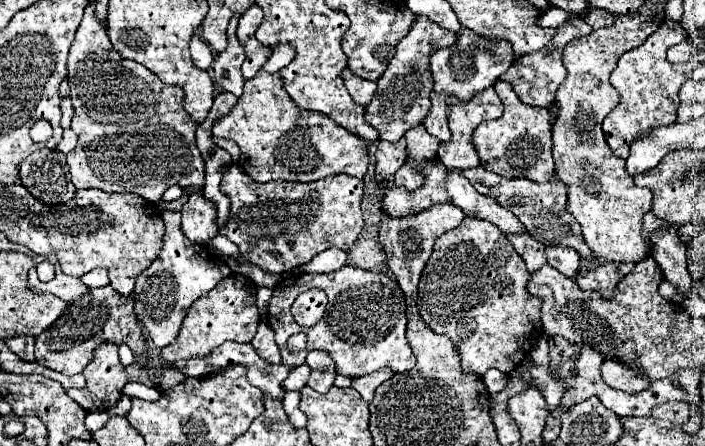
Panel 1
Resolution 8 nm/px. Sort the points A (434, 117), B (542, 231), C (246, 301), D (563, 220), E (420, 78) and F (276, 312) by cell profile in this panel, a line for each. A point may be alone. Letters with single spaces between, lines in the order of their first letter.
A
B D
C
E
F

